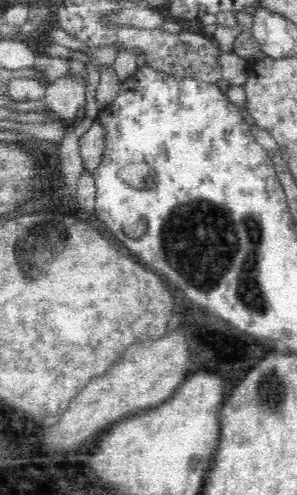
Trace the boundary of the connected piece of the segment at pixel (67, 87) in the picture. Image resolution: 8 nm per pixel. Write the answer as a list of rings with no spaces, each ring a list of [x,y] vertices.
[[[67,75],[50,84],[39,99],[45,102],[47,111],[43,112],[49,112],[51,122],[67,124],[73,121],[78,108],[85,102],[85,85]]]

